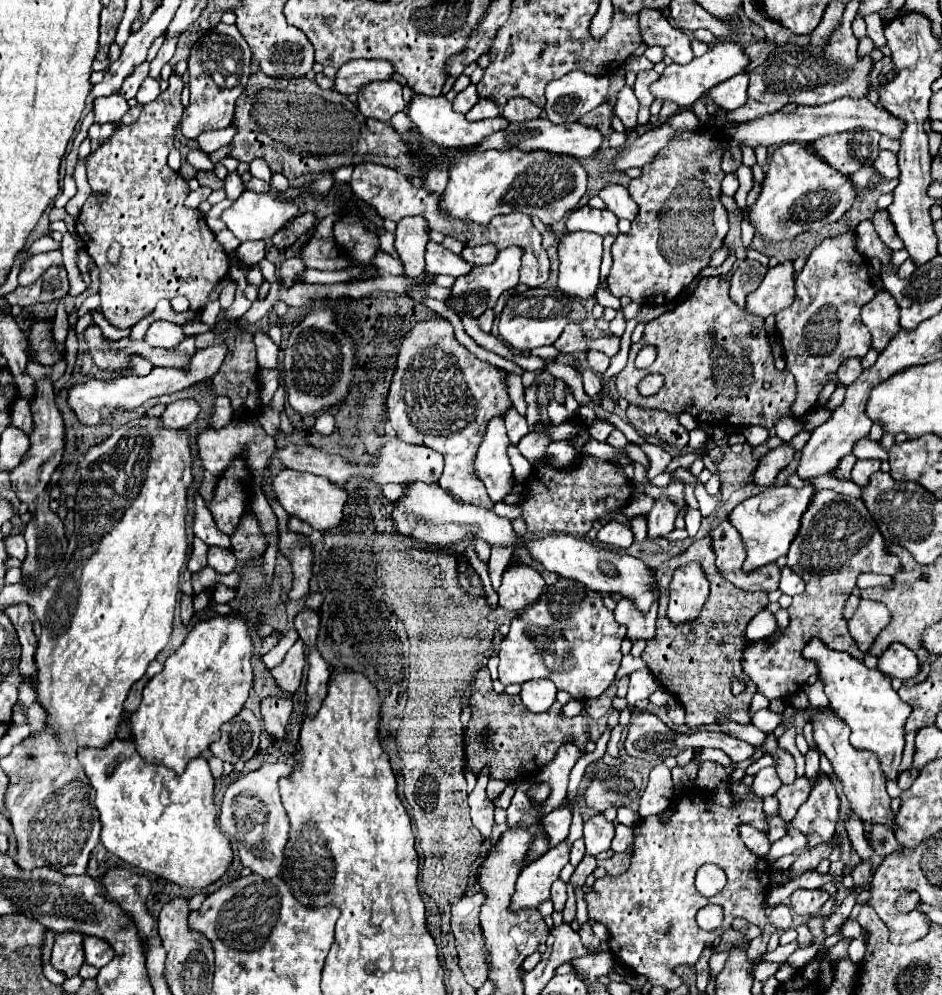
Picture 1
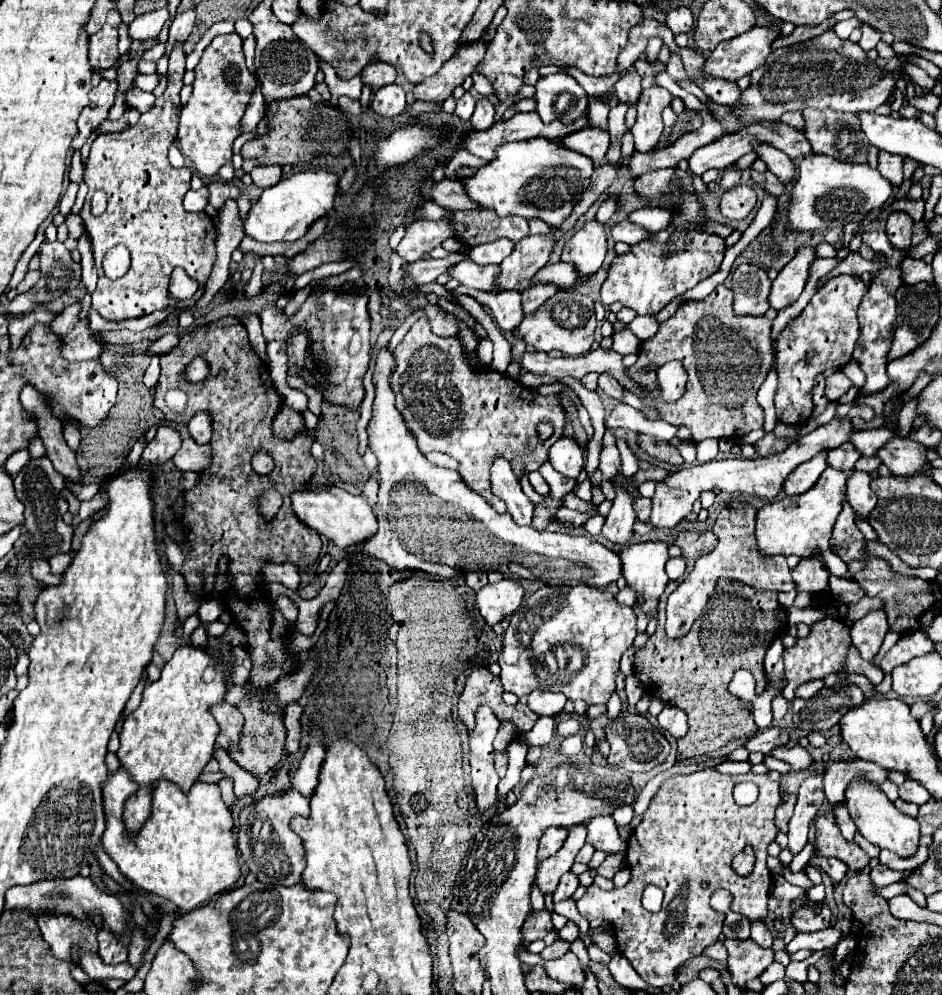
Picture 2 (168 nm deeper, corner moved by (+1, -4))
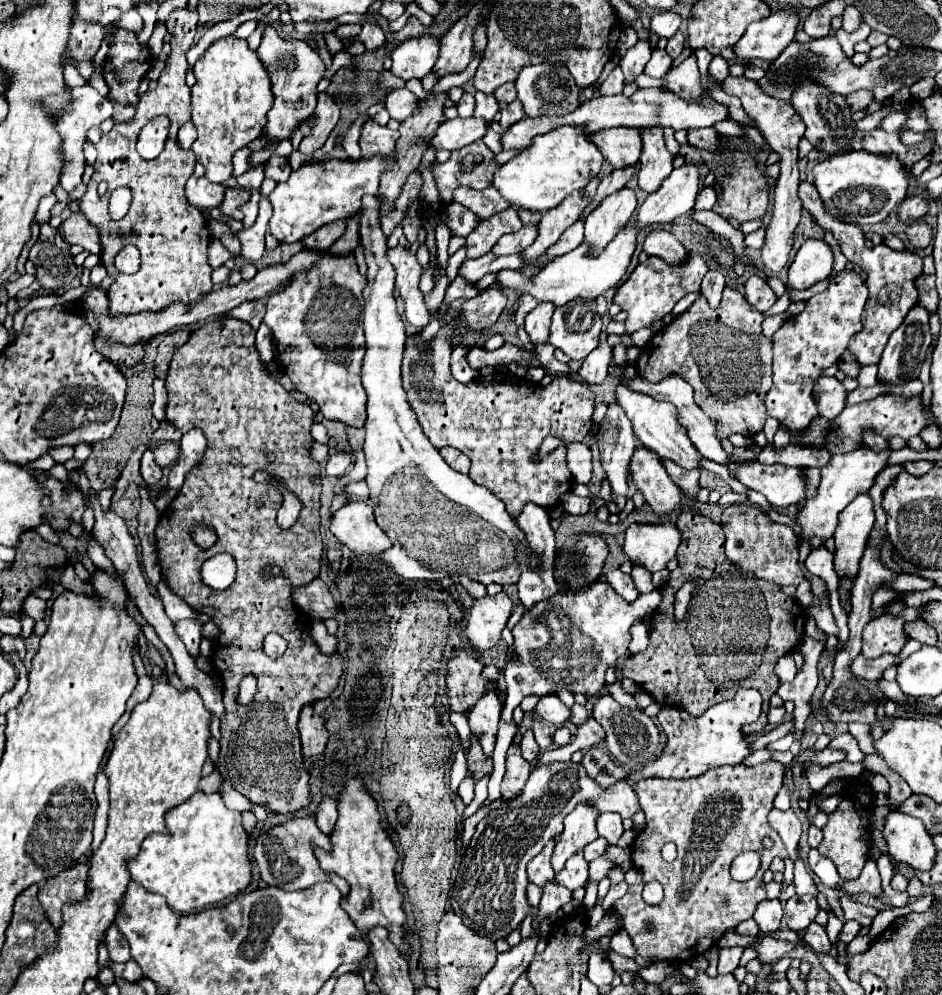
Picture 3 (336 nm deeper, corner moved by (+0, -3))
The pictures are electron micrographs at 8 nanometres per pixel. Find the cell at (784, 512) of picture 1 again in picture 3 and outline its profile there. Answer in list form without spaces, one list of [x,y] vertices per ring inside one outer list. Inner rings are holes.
[[[862,446],[854,452],[846,454],[834,454],[830,462],[822,468],[822,482],[818,488],[818,496],[806,500],[806,506],[798,512],[798,524],[804,530],[804,536],[810,540],[812,548],[818,548],[834,534],[834,528],[838,524],[838,514],[844,506],[848,506],[858,494],[864,494],[872,488],[876,476],[888,466],[890,448],[884,452],[874,452],[868,446]]]

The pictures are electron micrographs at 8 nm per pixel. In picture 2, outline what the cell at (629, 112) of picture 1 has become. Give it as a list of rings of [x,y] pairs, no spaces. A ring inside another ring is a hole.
[[[637,73],[631,75],[623,75],[617,83],[615,83],[615,93],[619,103],[625,103],[629,107],[633,107],[641,95],[643,87],[641,87],[641,77]]]

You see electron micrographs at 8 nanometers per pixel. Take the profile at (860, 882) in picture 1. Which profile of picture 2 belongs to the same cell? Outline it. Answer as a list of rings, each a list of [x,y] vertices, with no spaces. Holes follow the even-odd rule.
[[[877,865],[875,869],[871,869],[871,881],[875,887],[885,887],[885,885],[891,885],[903,879],[905,873],[911,873],[911,871],[891,871],[885,865]]]

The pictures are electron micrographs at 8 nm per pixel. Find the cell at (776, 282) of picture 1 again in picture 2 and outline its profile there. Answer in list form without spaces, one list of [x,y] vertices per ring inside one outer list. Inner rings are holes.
[[[801,247],[797,255],[779,271],[777,279],[771,283],[771,293],[769,293],[769,305],[773,309],[777,311],[785,309],[797,301],[797,297],[805,287],[809,265],[813,259],[815,259],[815,249]]]

